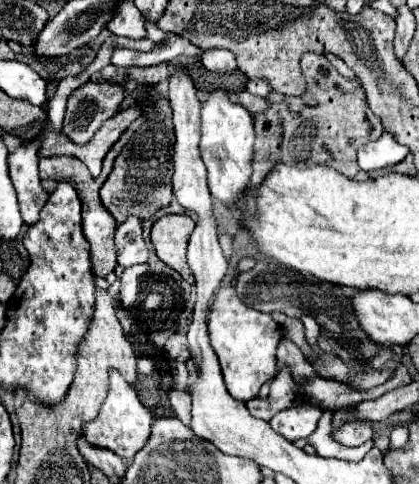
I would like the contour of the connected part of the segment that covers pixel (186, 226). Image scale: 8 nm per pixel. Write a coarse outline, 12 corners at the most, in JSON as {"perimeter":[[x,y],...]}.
{"perimeter":[[188,215],[154,221],[150,241],[156,255],[194,283],[186,245],[194,231]]}

